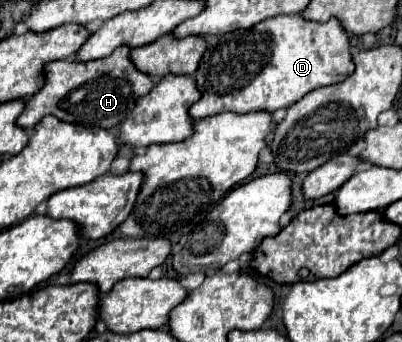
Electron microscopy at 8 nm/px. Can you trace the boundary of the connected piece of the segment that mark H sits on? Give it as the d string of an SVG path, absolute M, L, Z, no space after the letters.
M130 47L116 49L110 57L78 61L78 59L62 59L46 65L46 85L34 97L26 101L24 113L18 117L18 125L22 129L32 129L46 115L56 115L68 123L84 125L84 127L106 127L112 129L120 125L136 107L136 99L150 93L154 87L154 79L148 73L136 69L130 59Z

